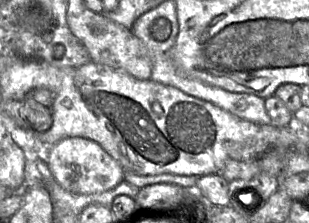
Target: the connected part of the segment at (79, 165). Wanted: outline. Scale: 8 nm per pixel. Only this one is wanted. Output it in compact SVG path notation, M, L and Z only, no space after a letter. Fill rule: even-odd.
M84 137L65 138L46 147L45 161L56 181L75 194L102 193L124 181L125 171L97 142Z

